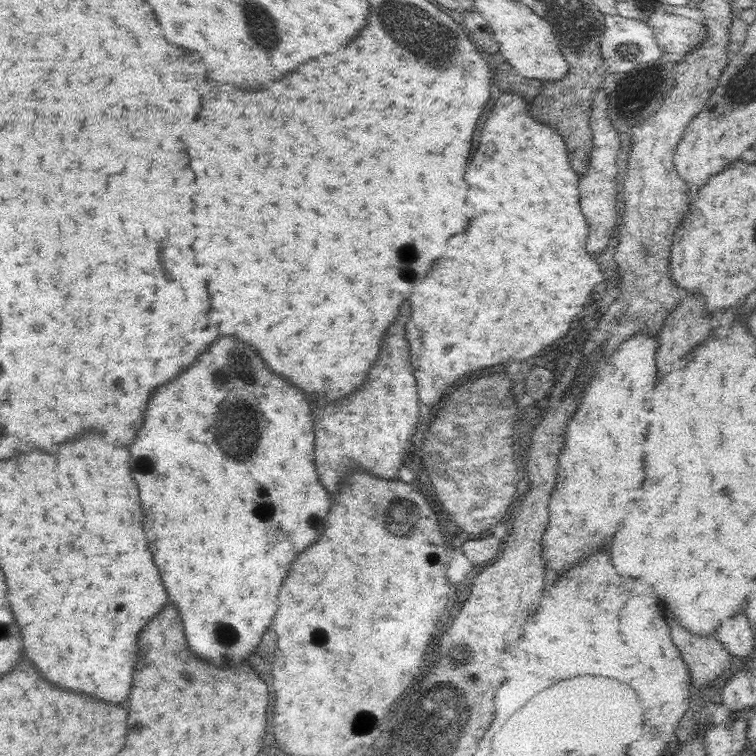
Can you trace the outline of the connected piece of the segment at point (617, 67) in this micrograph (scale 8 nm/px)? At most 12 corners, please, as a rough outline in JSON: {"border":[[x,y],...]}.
{"border":[[606,14],[601,55],[610,73],[659,58],[648,24]]}

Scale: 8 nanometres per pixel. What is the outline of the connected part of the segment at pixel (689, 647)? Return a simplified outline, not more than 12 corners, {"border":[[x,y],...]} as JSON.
{"border":[[672,612],[666,622],[692,688],[712,686],[733,656],[712,634],[698,638]]}

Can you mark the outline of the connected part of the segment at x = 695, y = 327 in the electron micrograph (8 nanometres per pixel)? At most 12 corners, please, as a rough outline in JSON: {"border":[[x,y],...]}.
{"border":[[682,293],[659,332],[658,382],[712,330],[704,297]]}

